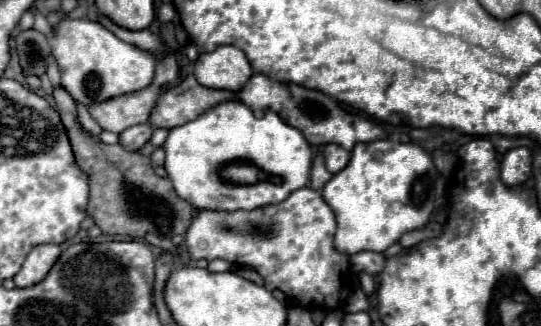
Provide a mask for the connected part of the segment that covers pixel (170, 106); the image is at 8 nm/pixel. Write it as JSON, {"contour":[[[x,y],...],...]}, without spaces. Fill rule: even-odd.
{"contour":[[[187,74],[177,86],[161,92],[147,124],[153,128],[175,128],[197,118],[203,110],[223,100],[235,100],[235,94],[225,90],[209,90],[201,86],[193,74]]]}

